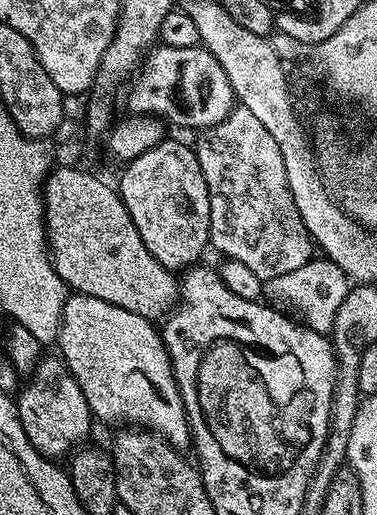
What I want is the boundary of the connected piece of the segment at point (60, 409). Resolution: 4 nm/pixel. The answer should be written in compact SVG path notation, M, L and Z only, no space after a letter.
M43 356L38 362L34 373L29 375L27 382L30 383L19 389L16 405L20 424L24 424L24 436L32 440L32 448L45 458L62 460L85 443L82 441L90 434L92 415L88 400L84 400L84 392L80 392L80 384L76 384L70 369L61 357L53 357Z

